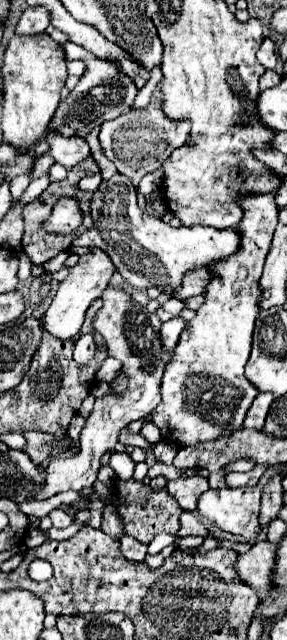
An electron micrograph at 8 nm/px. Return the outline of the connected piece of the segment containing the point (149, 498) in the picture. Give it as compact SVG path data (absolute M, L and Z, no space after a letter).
M115 480L113 482L113 490L116 496L125 499L127 506L119 508L117 514L123 520L123 532L137 538L143 544L149 544L153 540L155 534L159 532L169 532L169 534L177 534L180 529L179 516L182 508L178 502L169 494L166 488L159 491L153 491L149 486L145 486L143 482L137 480Z

